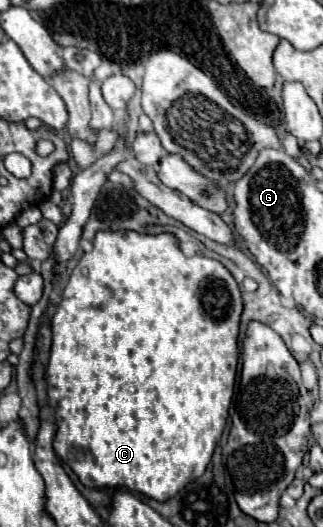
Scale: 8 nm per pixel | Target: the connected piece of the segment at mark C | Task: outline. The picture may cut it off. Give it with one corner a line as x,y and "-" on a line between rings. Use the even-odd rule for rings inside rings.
99,230
95,234
93,250
85,252
79,258
77,266
71,270
71,276
63,290
63,298
57,306
55,316
51,318
53,346
47,364
47,396
57,424
53,448
57,456
73,468
73,472
85,486
127,488
137,490
155,500
165,500
177,494
181,486
190,483
193,478
199,478
205,472
229,416
237,376
237,360
239,360
237,338
239,338
241,312
243,312
243,296
233,274
219,260
207,258
203,254
185,256
179,248
179,240
175,234
167,232
141,234
135,230
117,230
117,232

